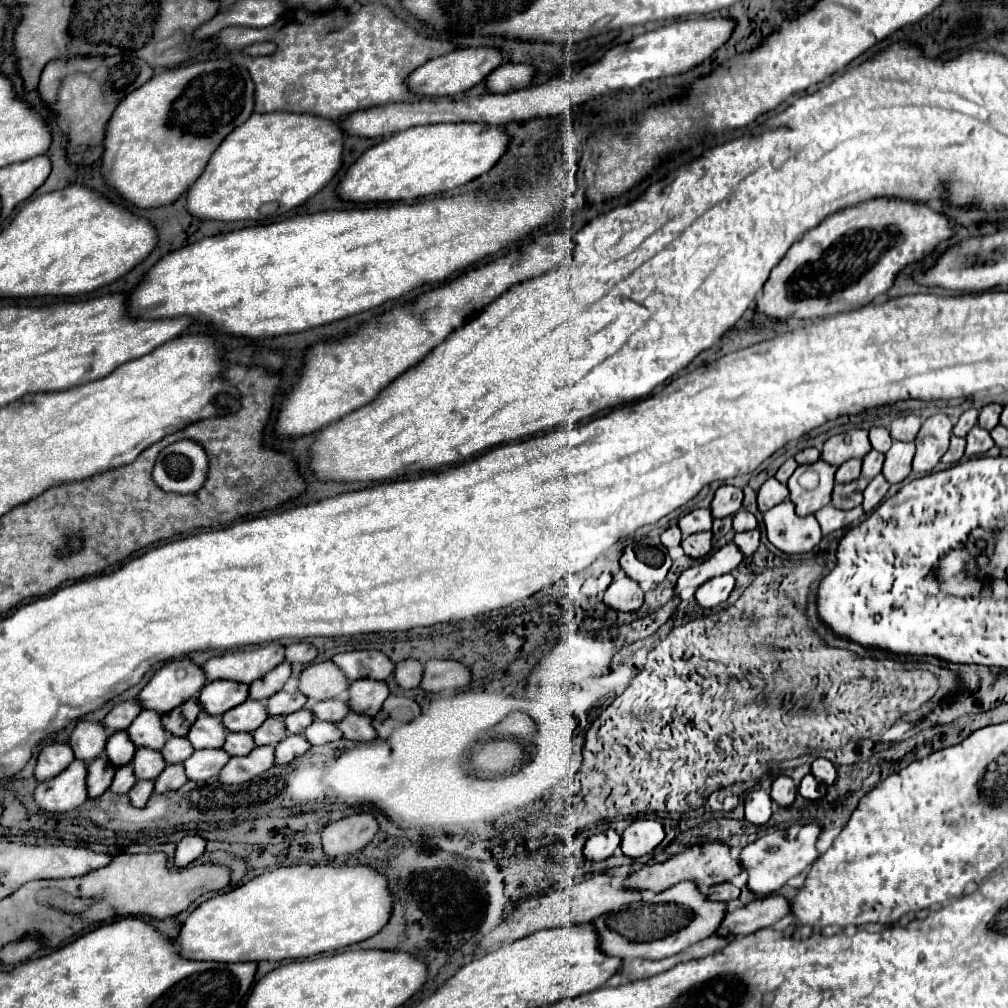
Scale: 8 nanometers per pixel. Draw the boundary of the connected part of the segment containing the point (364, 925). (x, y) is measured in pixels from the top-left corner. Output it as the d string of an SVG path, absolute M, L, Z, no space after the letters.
M295 865L267 871L229 893L201 903L177 937L179 955L191 961L305 959L365 941L391 917L387 879L371 867Z

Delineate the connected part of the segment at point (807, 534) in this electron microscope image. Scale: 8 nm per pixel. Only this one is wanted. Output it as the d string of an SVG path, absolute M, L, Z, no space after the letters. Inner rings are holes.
M789 499L763 515L769 541L783 553L807 553L821 541L821 527L813 515L799 517Z

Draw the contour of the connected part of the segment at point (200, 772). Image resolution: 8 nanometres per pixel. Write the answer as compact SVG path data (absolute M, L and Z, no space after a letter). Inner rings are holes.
M201 749L195 751L183 763L183 767L189 781L207 781L211 777L217 777L227 761L229 755L223 753L223 749Z

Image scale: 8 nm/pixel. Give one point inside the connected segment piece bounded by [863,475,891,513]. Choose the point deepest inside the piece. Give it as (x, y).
(877, 489)

